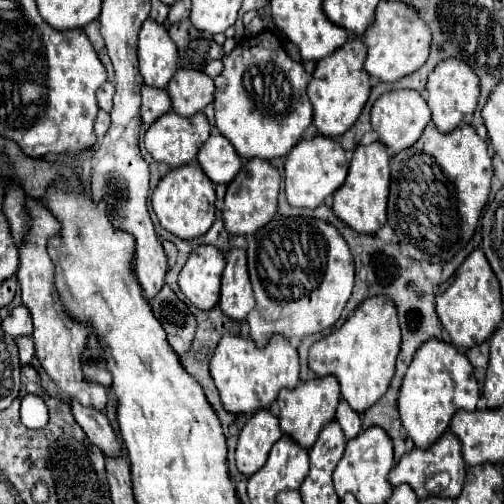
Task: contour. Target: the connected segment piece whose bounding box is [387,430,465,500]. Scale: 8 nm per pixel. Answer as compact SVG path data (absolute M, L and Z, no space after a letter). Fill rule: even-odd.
M447 430L441 438L437 438L437 442L435 442L433 446L429 446L427 450L413 448L409 454L405 454L405 456L399 460L399 464L391 470L391 474L387 476L387 480L391 482L391 486L409 484L409 486L415 490L415 494L423 500L423 498L427 498L425 480L431 478L431 476L435 476L435 474L441 472L441 470L449 472L449 476L451 476L451 482L449 482L449 486L445 488L445 496L447 496L447 498L457 498L457 496L461 494L461 490L463 490L465 462L463 462L463 458L461 458L461 446L459 446L459 440L457 440L449 430Z

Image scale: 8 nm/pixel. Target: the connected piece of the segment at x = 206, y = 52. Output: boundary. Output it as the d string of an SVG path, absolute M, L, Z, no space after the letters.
M175 22L169 28L173 42L179 48L179 66L205 70L207 62L223 56L223 48L217 46L209 32L199 32L191 26L191 22Z

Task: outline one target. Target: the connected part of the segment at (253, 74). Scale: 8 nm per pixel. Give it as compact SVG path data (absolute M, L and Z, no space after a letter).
M269 30L243 38L235 50L223 58L223 64L223 72L215 78L217 92L213 106L217 130L245 160L287 156L313 122L313 106L307 98L311 74L303 70L301 62L287 56L281 40Z

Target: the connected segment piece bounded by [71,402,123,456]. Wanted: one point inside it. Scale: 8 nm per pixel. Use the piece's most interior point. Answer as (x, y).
(96, 426)

